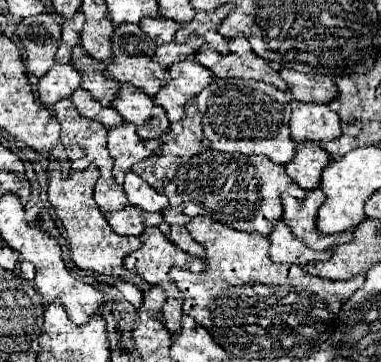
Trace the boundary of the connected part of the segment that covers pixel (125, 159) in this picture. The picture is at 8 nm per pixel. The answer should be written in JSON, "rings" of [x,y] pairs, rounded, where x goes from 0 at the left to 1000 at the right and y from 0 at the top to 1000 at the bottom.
{"rings":[[[325,340],[320,351],[299,351],[283,362],[283,417],[299,439],[294,478],[310,506],[325,506],[325,478],[341,472],[346,456],[399,428],[399,417],[357,373],[357,351],[346,340]]]}

